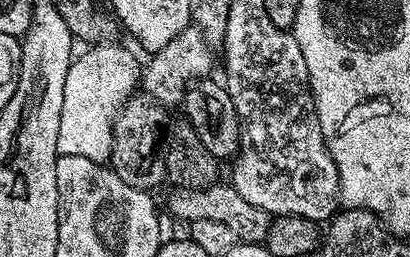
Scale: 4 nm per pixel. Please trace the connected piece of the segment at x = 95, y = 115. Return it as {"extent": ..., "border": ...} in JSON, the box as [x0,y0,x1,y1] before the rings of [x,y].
{"extent":[57,42,139,162],"border":[[[118,42],[94,44],[67,70],[67,83],[63,86],[63,115],[59,118],[57,151],[62,156],[79,154],[79,158],[91,158],[98,162],[108,161],[113,149],[113,134],[122,108],[130,103],[133,91],[139,88],[139,60],[129,48]]]}

